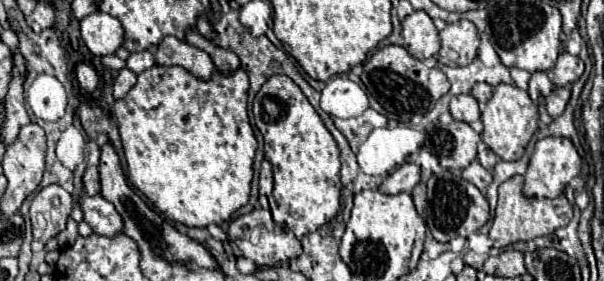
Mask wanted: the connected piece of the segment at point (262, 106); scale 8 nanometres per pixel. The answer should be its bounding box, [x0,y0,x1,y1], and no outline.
[252,75,342,239]

